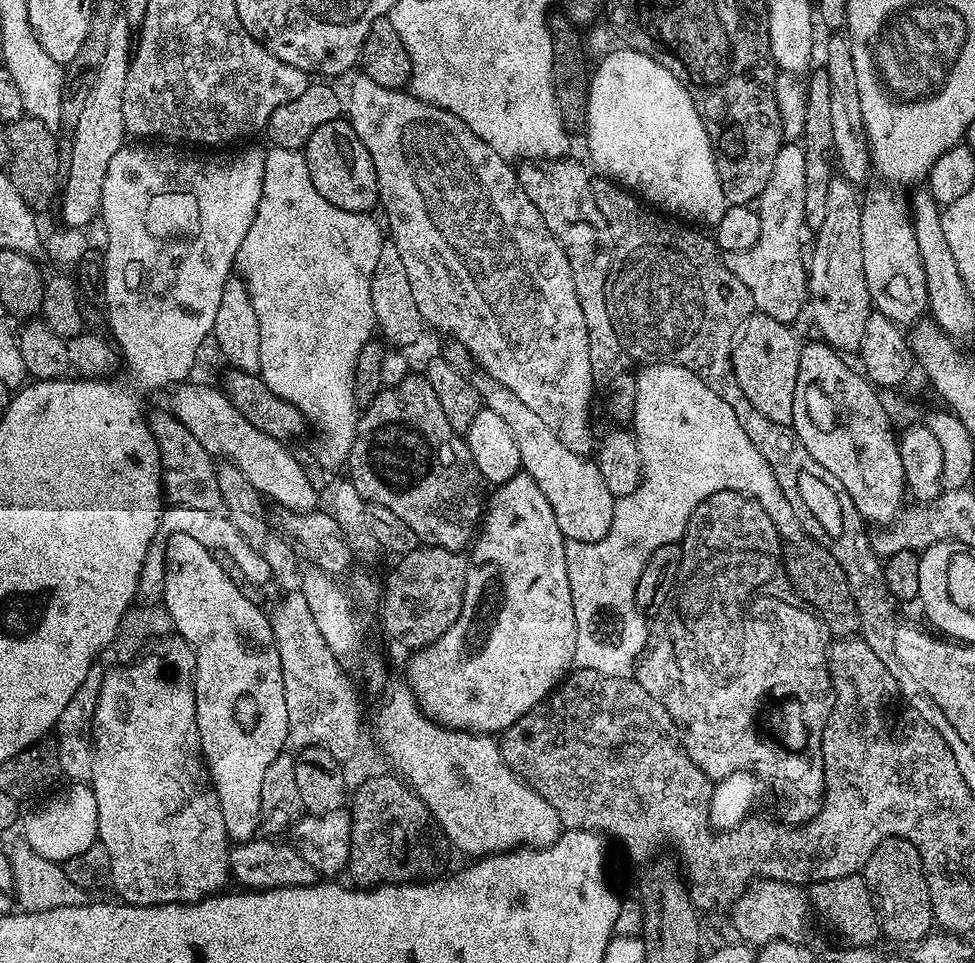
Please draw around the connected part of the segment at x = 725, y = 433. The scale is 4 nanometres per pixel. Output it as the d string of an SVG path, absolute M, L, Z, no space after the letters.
M645 364L636 372L636 393L634 394L634 414L631 431L638 442L642 458L644 476L640 479L638 490L617 499L614 506L614 518L606 538L598 542L567 541L566 574L570 578L570 598L574 602L574 622L576 623L576 649L574 664L576 668L598 670L598 674L607 676L633 675L637 659L649 643L649 621L645 613L636 604L636 587L638 578L642 578L642 566L663 544L674 544L683 541L684 531L690 522L690 514L710 494L719 492L740 492L743 496L754 497L770 514L774 526L781 534L797 531L798 525L794 506L786 502L786 494L778 486L772 467L758 454L754 442L746 438L746 430L738 422L732 407L702 378L682 366L670 364Z

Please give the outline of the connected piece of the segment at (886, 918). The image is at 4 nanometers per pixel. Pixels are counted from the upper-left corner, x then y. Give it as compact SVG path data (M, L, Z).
M891 836L880 843L870 854L868 861L864 863L862 875L872 901L876 904L876 911L880 913L880 931L885 937L901 940L902 943L912 946L933 931L932 903L930 902L930 890L926 886L924 877L924 863L916 847L906 838Z

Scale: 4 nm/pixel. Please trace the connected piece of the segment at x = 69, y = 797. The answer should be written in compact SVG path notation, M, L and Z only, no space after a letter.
M72 782L67 786L69 788L61 787L55 794L49 795L41 808L34 809L22 820L23 843L28 844L34 854L42 854L42 858L57 862L65 862L82 854L98 840L98 798L94 798L94 790L84 782Z

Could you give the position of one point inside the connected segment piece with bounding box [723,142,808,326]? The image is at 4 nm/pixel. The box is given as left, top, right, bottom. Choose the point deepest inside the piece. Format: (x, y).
(774, 270)

